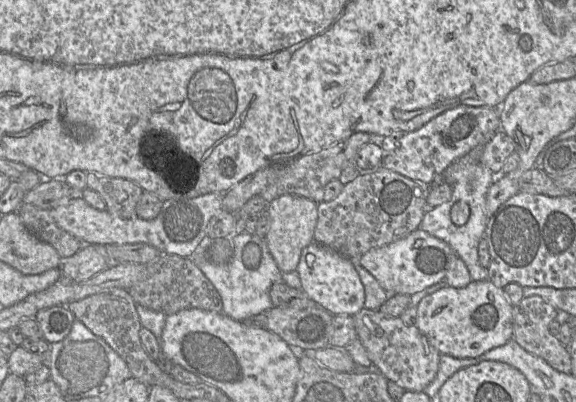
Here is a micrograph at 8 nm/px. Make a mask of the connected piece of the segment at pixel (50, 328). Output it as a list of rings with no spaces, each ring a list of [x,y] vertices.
[[[57,305],[37,312],[35,319],[38,322],[43,338],[49,344],[63,340],[72,328],[75,316],[65,305]]]

